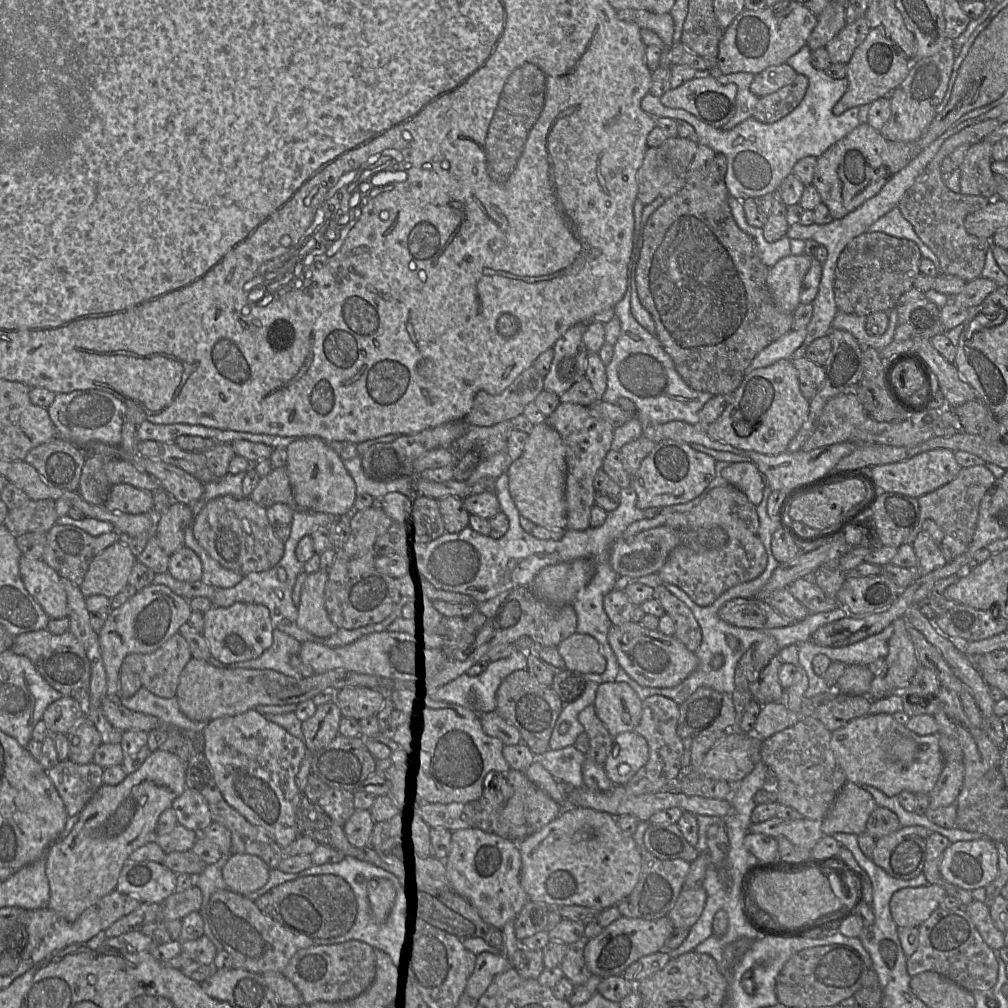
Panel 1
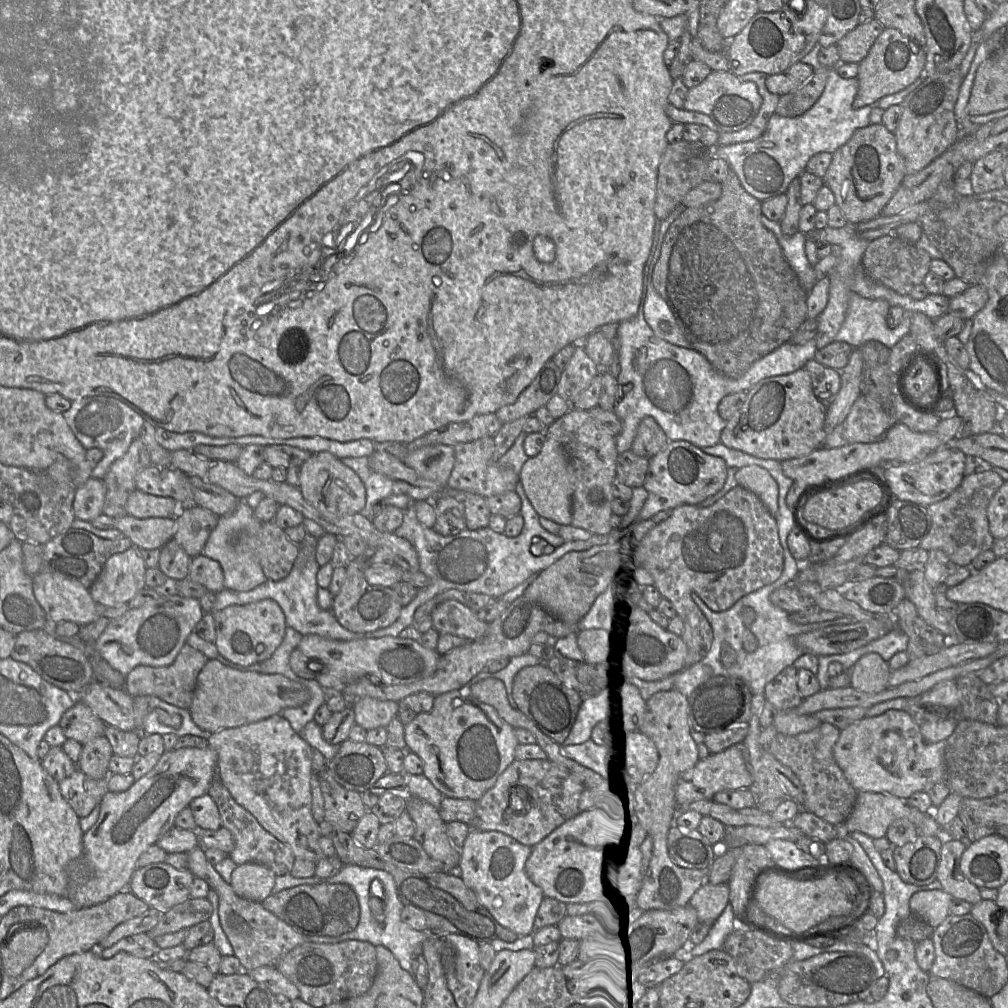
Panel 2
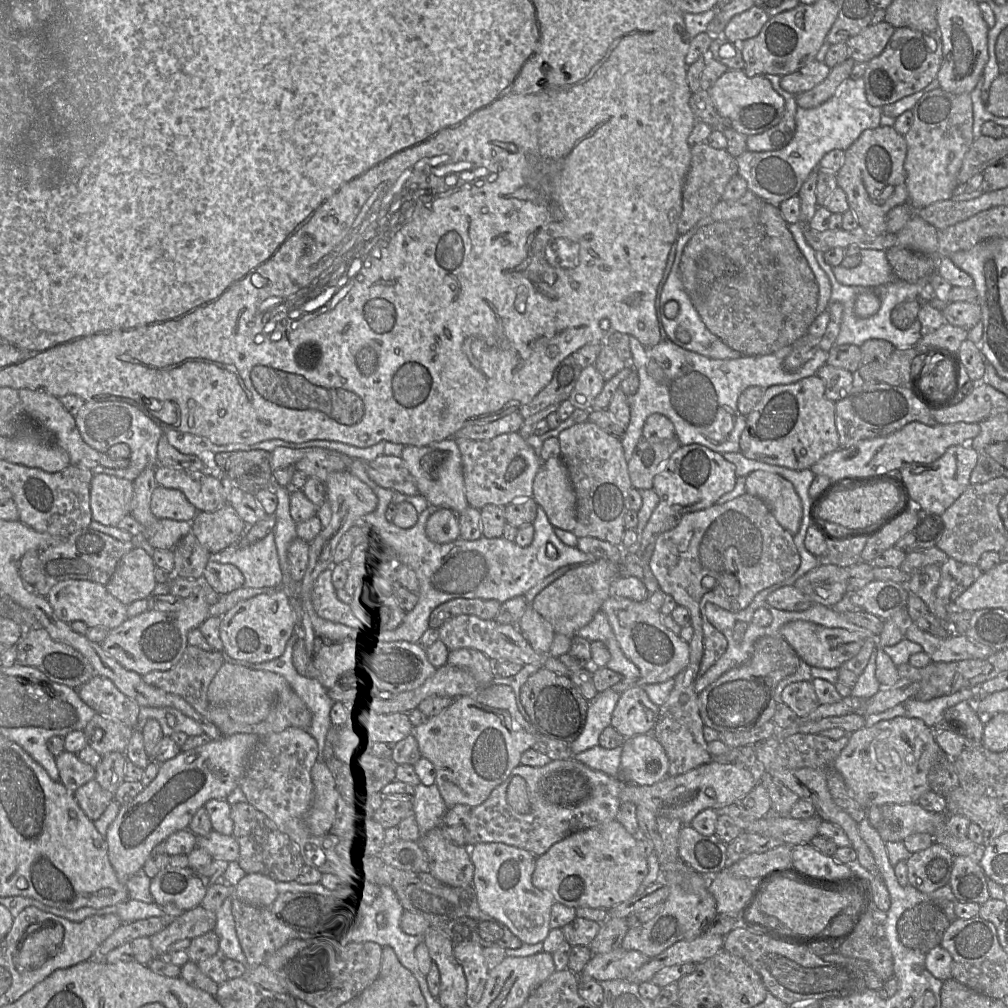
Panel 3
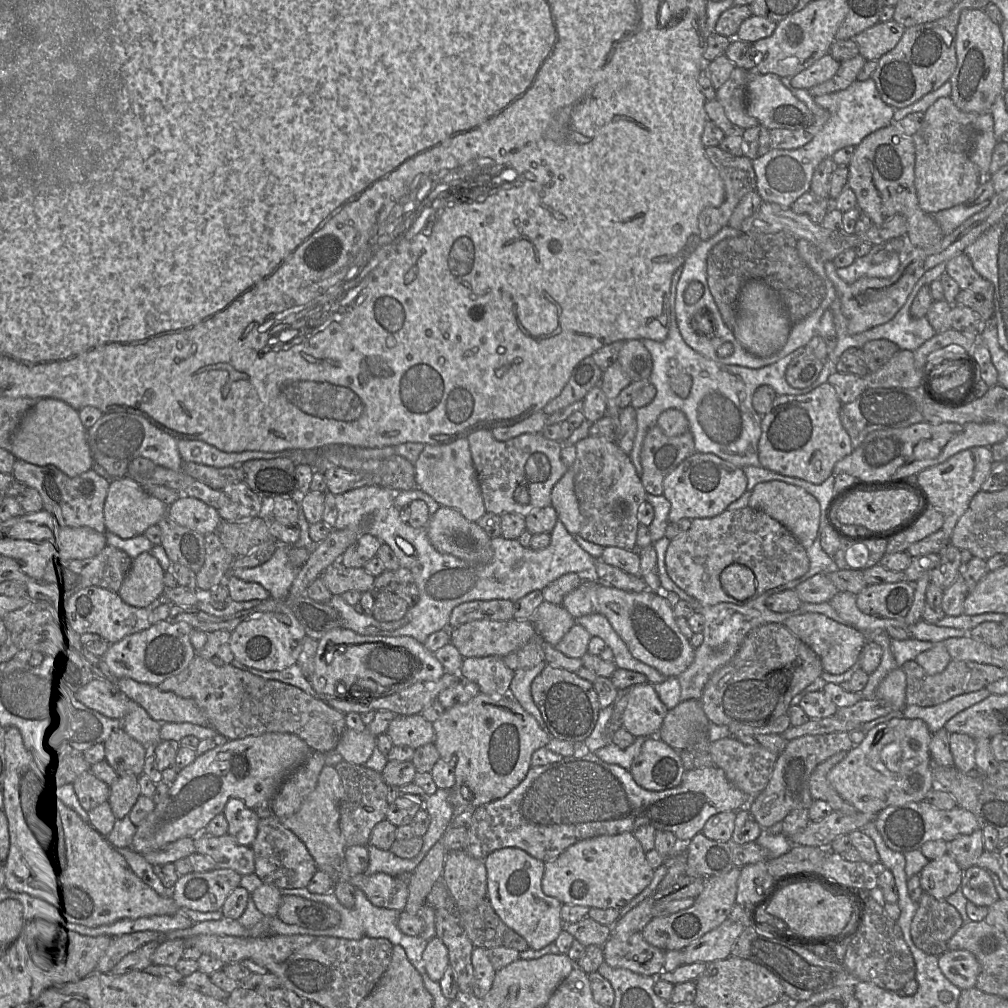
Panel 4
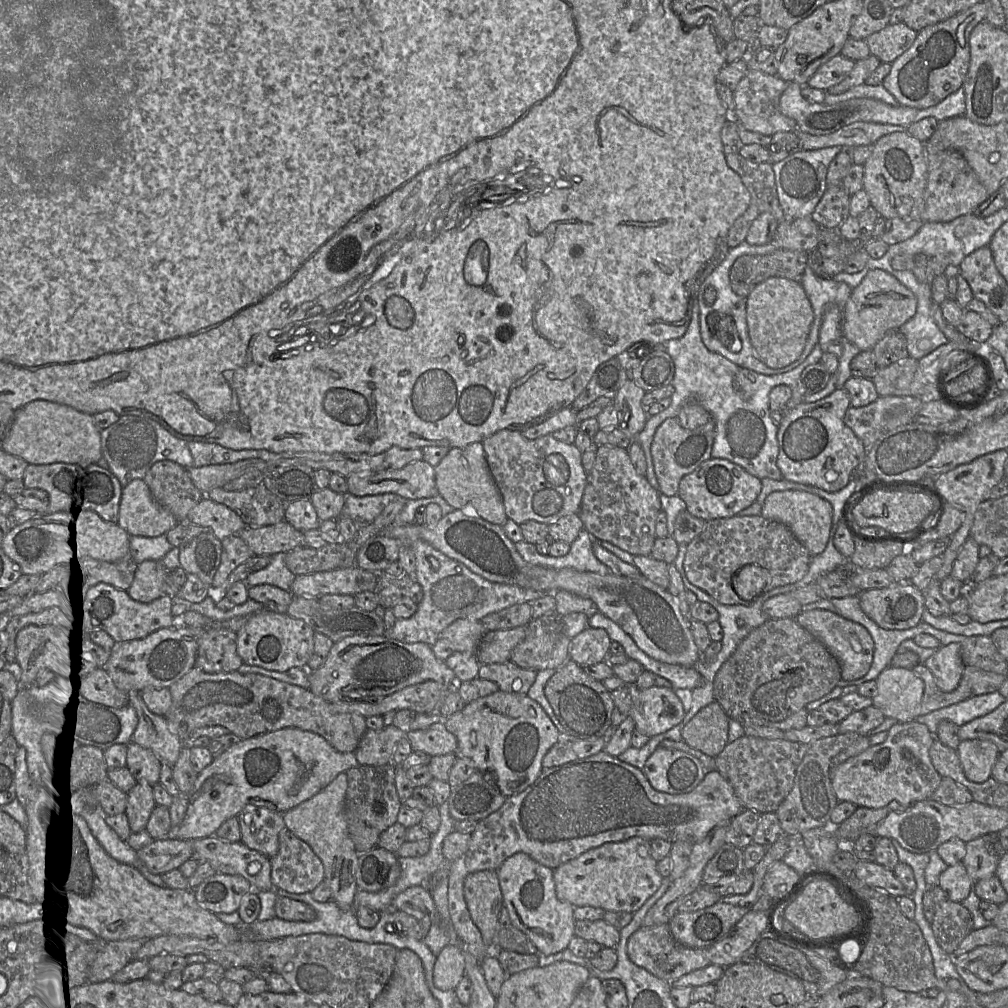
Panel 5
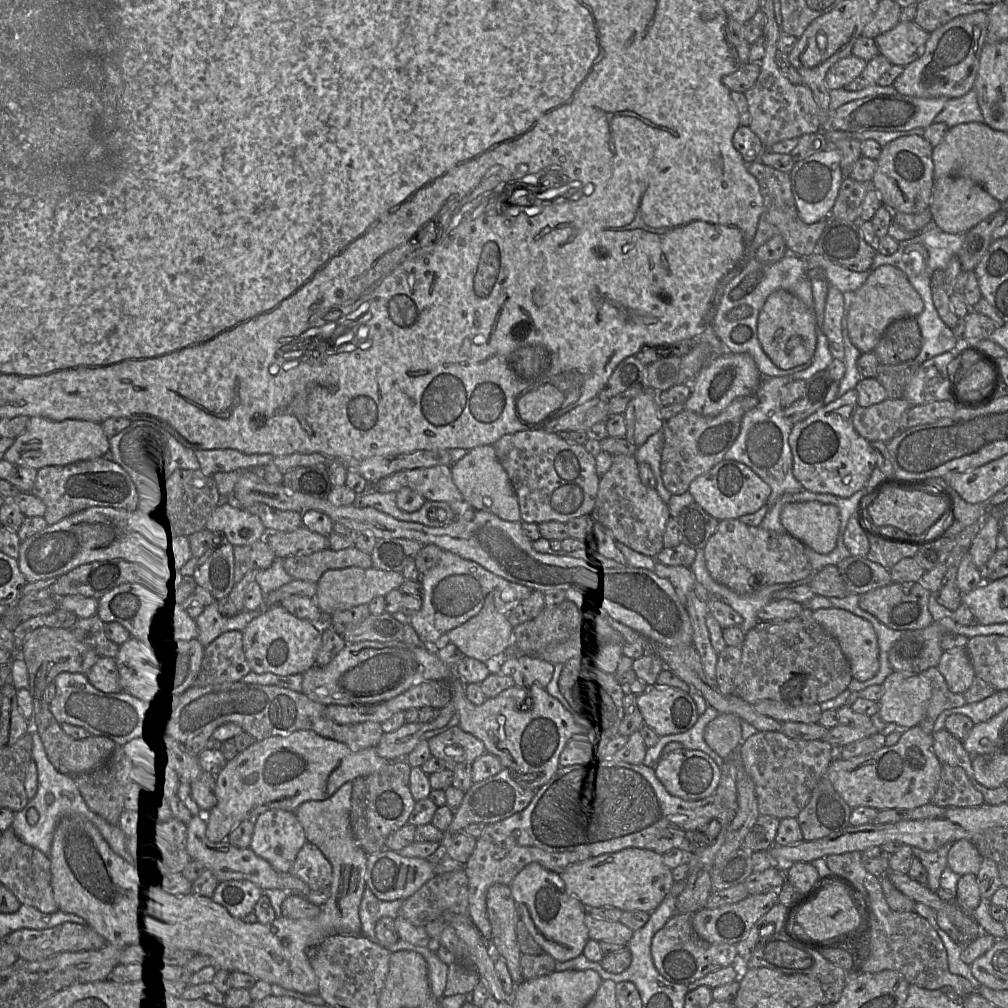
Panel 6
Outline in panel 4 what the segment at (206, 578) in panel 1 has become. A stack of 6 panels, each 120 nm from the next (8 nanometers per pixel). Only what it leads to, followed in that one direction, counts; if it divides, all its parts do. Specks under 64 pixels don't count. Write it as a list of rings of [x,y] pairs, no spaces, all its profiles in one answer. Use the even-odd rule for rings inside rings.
[[[277,542],[268,561],[253,568],[232,569],[230,574],[243,581],[260,584],[272,599],[284,599],[288,596],[296,575],[296,569],[288,560],[289,547]]]

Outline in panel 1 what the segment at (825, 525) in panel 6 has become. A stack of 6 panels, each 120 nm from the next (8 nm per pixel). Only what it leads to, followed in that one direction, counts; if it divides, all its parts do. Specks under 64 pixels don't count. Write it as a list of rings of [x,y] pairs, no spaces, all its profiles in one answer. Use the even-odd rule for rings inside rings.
[[[754,462],[731,463],[722,470],[721,475],[730,485],[741,490],[756,506],[763,501],[765,478]]]

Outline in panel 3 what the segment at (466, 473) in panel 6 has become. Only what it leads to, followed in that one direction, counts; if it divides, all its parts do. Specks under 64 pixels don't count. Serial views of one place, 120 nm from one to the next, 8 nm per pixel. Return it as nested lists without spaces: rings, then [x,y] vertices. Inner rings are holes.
[[[454,437],[435,441],[425,446],[404,446],[401,456],[416,481],[419,494],[436,507],[447,507],[459,514],[469,503],[465,496],[461,453]]]

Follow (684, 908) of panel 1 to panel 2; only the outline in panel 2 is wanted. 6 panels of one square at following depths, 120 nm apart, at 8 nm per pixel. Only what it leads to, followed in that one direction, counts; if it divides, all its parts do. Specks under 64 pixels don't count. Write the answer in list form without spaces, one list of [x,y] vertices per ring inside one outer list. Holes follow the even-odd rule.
[[[705,883],[688,904],[695,908],[700,923],[714,922],[729,904],[729,886],[727,883]]]

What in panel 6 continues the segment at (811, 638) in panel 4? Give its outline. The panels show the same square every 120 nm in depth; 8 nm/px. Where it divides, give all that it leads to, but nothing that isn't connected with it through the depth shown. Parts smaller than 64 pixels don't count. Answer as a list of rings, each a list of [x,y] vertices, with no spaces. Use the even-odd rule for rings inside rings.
[[[821,608],[813,611],[814,619],[839,643],[848,659],[853,679],[866,681],[873,678],[879,670],[879,647],[872,624],[847,610],[840,608]]]

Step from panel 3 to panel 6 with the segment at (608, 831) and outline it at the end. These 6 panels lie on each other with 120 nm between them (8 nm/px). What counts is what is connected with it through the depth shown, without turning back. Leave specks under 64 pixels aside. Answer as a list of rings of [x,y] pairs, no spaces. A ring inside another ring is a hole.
[[[625,848],[573,864],[559,874],[566,890],[580,900],[584,907],[616,907],[623,911],[652,912],[663,901],[675,883],[671,869],[663,863],[661,854],[642,848]]]

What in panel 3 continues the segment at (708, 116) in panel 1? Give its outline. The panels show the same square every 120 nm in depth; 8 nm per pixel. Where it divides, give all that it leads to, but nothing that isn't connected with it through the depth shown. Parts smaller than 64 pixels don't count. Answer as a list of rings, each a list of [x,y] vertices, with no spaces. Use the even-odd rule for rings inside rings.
[[[727,70],[709,89],[717,113],[730,121],[731,127],[746,136],[762,133],[778,125],[785,112],[785,100],[764,75],[748,77],[743,70]]]

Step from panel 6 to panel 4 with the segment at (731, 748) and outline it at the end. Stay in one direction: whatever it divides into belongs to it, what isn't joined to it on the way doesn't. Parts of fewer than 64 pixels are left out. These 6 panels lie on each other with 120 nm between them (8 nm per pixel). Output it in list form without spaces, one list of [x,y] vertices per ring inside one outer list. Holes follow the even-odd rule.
[[[687,700],[680,702],[675,708],[667,711],[657,736],[677,751],[691,750],[695,742],[708,734],[709,724],[710,721],[700,700]]]

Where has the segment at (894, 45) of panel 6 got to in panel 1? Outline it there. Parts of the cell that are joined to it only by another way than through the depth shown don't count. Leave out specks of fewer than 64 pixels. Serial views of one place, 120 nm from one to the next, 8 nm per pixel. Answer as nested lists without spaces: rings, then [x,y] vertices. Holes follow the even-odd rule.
[[[864,17],[847,24],[825,47],[832,64],[847,64],[860,46],[871,27]]]

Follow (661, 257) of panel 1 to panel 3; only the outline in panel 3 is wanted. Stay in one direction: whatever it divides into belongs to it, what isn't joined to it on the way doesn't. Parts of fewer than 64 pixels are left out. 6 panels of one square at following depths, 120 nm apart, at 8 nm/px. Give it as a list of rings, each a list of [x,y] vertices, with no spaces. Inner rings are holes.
[[[764,201],[758,213],[695,226],[683,248],[679,276],[707,329],[743,356],[762,356],[792,345],[808,332],[819,295],[816,277],[796,244],[779,206]]]

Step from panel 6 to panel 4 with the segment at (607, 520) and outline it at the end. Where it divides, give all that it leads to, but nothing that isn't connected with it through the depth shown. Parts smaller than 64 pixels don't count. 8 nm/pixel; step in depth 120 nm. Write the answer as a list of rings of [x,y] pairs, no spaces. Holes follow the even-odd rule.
[[[588,437],[574,444],[576,458],[569,468],[574,473],[574,489],[582,523],[578,535],[603,547],[636,550],[638,509],[646,501],[645,490],[630,457],[615,442]]]

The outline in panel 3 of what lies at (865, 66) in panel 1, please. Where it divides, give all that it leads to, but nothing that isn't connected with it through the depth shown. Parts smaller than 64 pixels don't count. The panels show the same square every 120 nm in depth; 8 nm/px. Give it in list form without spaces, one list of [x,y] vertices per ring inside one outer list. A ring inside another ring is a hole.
[[[908,27],[896,28],[883,52],[867,63],[867,68],[862,77],[867,101],[874,107],[882,107],[919,92],[936,79],[942,61],[942,39],[938,30],[922,32]]]

